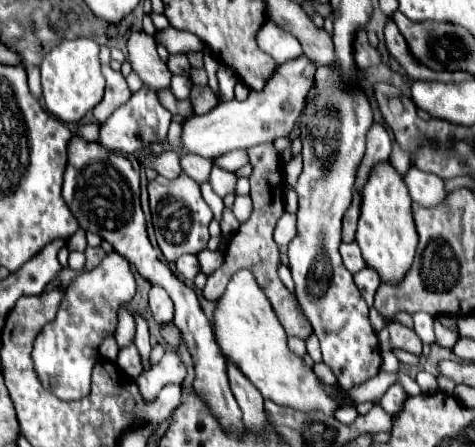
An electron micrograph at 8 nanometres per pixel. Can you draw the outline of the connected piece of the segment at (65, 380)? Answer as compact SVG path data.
M115 251L105 255L105 259L89 273L79 273L65 289L63 301L59 305L55 321L47 323L35 339L33 361L41 383L65 401L83 399L89 393L91 371L97 363L99 345L105 337L115 335L117 313L135 295L135 277L127 259Z

